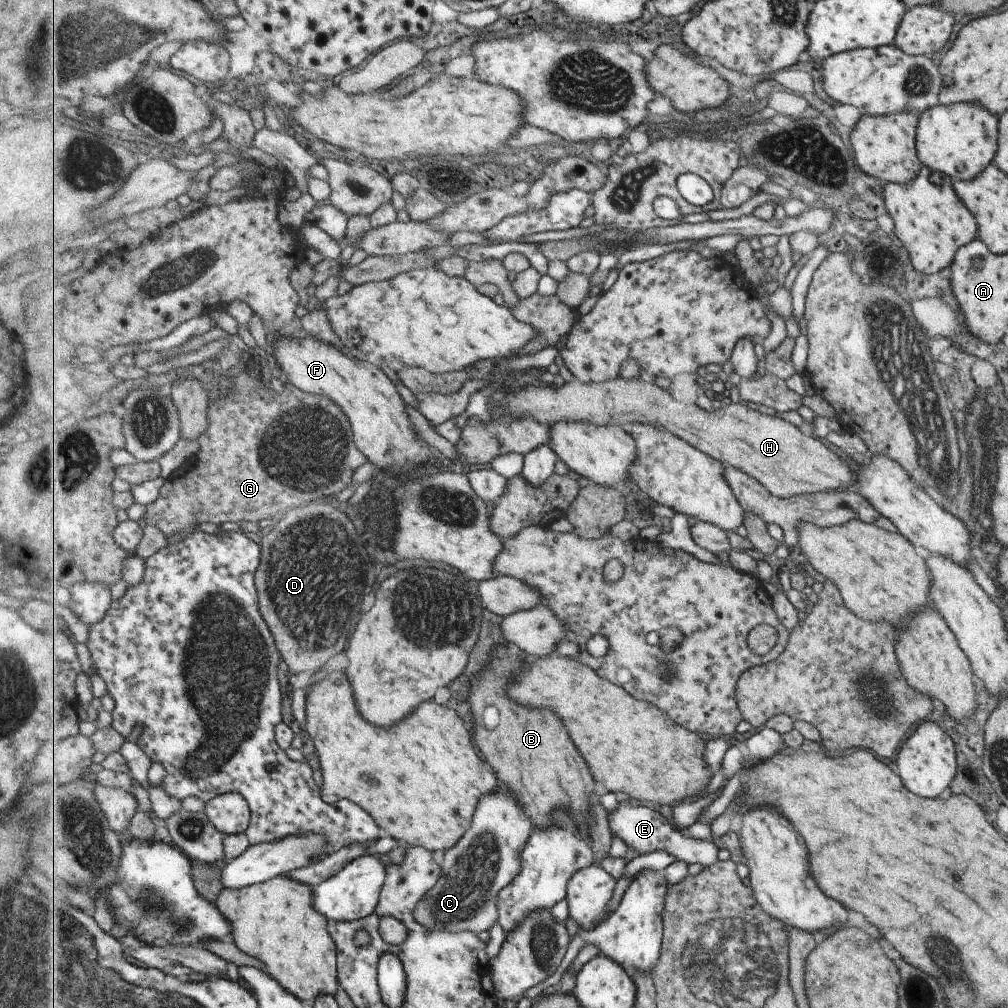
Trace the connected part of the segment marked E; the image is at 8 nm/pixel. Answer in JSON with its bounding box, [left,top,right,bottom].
[609,796,720,868]

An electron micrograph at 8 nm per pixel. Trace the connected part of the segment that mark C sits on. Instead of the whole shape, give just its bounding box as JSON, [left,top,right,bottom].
[417,783,535,934]

